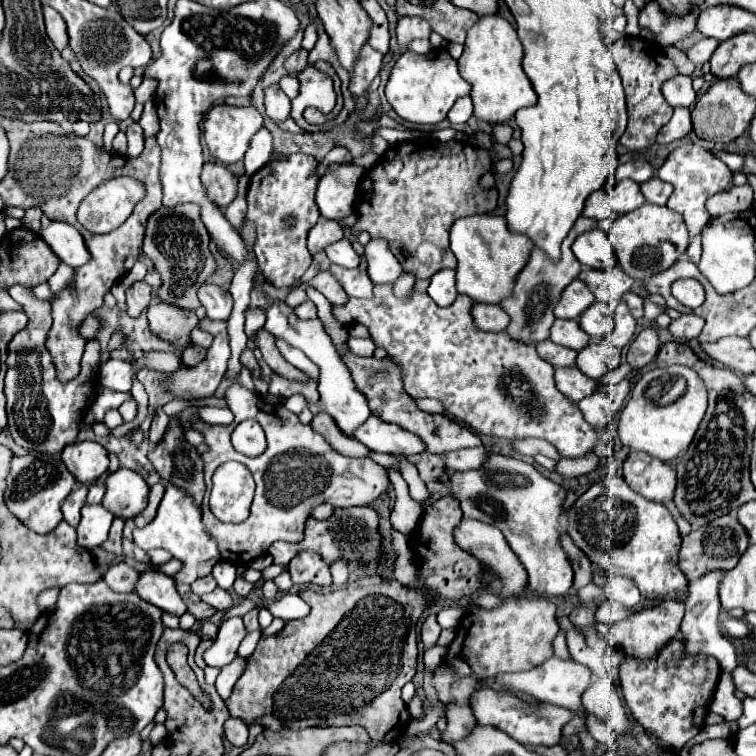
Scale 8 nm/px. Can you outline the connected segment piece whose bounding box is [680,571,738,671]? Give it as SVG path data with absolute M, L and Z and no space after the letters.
M710 571L706 575L702 575L700 579L688 583L688 595L684 599L686 615L684 615L680 631L684 635L684 643L686 643L686 649L690 653L714 655L718 661L724 661L724 671L734 671L738 667L736 651L734 651L730 639L724 637L722 631L720 631L720 627L718 627L718 615L720 615L718 587L722 583L722 577L724 577L724 571Z

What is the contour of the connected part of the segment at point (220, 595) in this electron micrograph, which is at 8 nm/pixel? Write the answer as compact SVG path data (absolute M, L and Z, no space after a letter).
M216 587L216 589L214 589L212 593L208 593L208 595L202 595L202 601L208 603L208 605L212 605L212 607L216 607L218 611L228 611L228 609L234 605L232 595L230 595L228 591L220 589L220 587Z

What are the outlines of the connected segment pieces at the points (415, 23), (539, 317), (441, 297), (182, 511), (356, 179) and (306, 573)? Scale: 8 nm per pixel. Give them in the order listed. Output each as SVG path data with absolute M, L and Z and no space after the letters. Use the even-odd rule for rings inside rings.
M402 17L396 25L396 41L400 45L400 51L408 51L410 41L414 39L428 39L430 25L420 17Z
M580 217L576 221L576 227L572 227L572 233L568 233L568 237L564 239L562 257L560 257L560 261L556 265L552 265L552 261L548 261L548 257L544 257L544 253L540 253L540 249L536 249L536 247L532 249L528 265L516 277L512 295L500 301L500 307L510 315L510 325L504 329L510 335L510 339L526 343L526 345L536 345L536 343L540 343L540 341L544 341L544 339L550 337L550 327L552 327L552 321L554 321L552 309L560 301L560 295L562 295L564 287L570 281L574 281L578 277L578 273L580 273L580 263L574 257L574 253L572 253L570 247L572 247L574 239L580 233L584 233L588 229L596 229L596 227L598 227L596 219Z
M442 269L430 279L428 295L436 301L440 307L448 307L456 301L456 281L454 281L454 271L452 269Z
M172 483L166 485L166 493L162 497L162 503L158 507L158 515L154 517L154 521L148 523L144 529L134 529L134 545L140 547L142 551L166 549L168 553L172 553L174 559L184 563L182 571L174 579L178 583L188 583L188 585L200 577L210 575L212 567L220 561L218 543L204 527L202 513L196 507L192 495L188 495L184 489L180 489Z
M352 163L338 165L336 169L324 173L316 189L316 205L320 215L336 221L352 215L362 175L364 169Z
M306 549L300 551L288 565L288 571L292 575L292 581L296 585L318 585L318 587L330 587L330 567L320 557L320 553Z

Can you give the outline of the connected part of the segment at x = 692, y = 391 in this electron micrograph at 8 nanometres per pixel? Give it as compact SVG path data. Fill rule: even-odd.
M666 367L666 369L652 369L648 373L642 373L630 393L630 399L626 401L624 409L618 417L618 433L622 445L626 445L630 451L646 451L652 457L660 461L674 459L680 451L686 451L704 413L706 413L706 389L696 371L688 367ZM678 379L686 381L684 393L676 397L674 401L666 403L668 391L674 387Z

